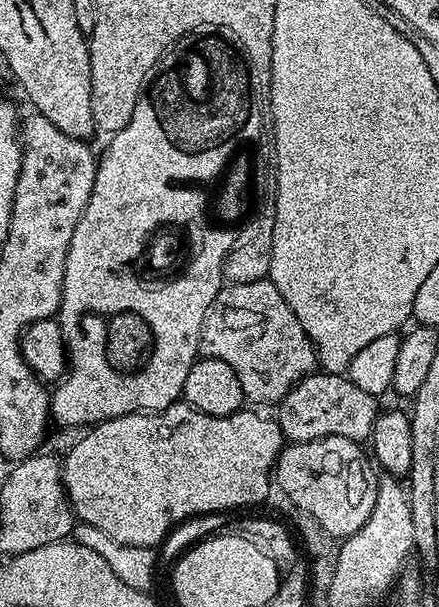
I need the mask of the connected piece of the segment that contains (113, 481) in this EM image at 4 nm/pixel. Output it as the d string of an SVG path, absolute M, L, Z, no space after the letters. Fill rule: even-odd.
M180 400L169 408L154 412L140 412L126 414L120 418L110 418L104 422L96 422L86 431L87 434L67 454L67 459L62 459L63 486L67 490L67 498L71 502L71 508L75 511L75 517L80 523L99 528L101 532L111 537L123 546L149 546L158 547L172 529L188 518L196 515L204 515L212 512L228 512L238 506L255 506L263 502L273 490L273 471L279 456L283 452L285 439L278 421L274 417L266 418L263 414L254 414L251 408L238 410L236 414L229 416L209 416L205 412L195 410L186 402Z

